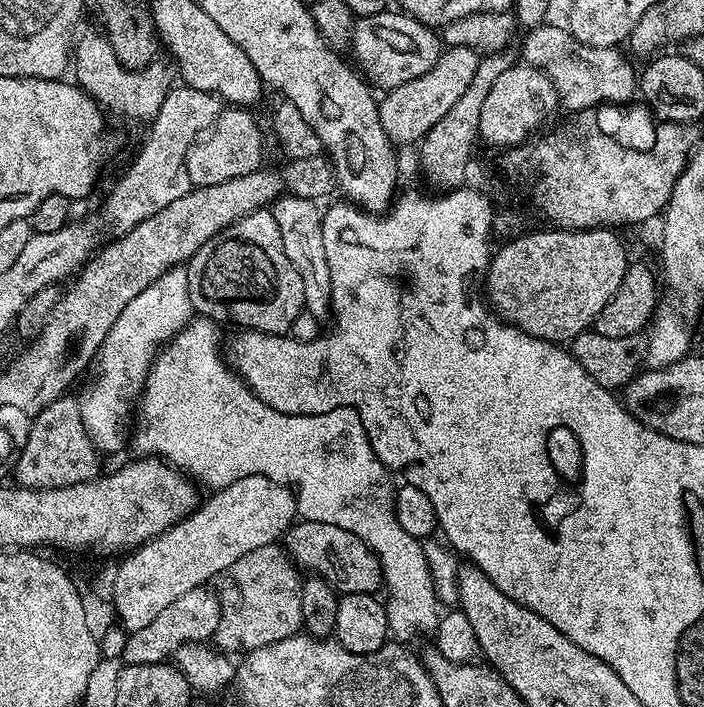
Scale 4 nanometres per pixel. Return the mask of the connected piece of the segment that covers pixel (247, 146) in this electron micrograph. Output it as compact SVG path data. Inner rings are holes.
M228 106L221 111L210 131L192 145L187 156L191 183L198 188L218 186L232 178L242 178L261 167L264 156L264 136L260 126L244 106Z

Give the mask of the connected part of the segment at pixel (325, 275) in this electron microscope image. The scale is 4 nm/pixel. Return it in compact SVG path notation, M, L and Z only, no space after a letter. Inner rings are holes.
M285 194L271 205L270 211L281 231L282 246L286 258L294 265L294 270L302 278L304 309L308 310L321 324L331 317L332 295L330 294L330 266L323 249L322 220L323 213L319 205L308 199Z

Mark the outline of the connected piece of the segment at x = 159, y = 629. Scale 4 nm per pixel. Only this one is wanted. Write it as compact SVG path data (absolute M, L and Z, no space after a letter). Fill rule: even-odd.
M211 587L195 588L190 594L182 594L175 602L170 602L150 626L131 633L126 642L123 659L130 664L162 664L184 644L203 644L211 641L218 630L220 621L220 600Z

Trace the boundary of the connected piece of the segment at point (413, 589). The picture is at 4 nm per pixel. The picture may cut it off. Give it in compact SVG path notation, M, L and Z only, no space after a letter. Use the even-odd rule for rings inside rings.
M193 318L156 353L144 380L144 391L140 393L131 447L136 447L140 451L137 453L144 456L157 455L167 460L172 467L183 470L197 485L208 487L208 490L225 488L247 476L265 476L288 485L295 491L296 511L303 519L330 522L330 526L350 530L350 534L362 538L362 542L366 542L368 549L376 555L383 570L384 584L392 591L392 597L386 600L389 633L400 642L408 642L404 640L420 636L423 632L435 633L442 612L438 610L426 554L421 541L398 526L393 477L378 454L374 454L366 426L362 426L362 418L355 408L316 410L311 413L313 416L287 416L285 412L274 410L252 393L241 376L230 367L225 353L224 356L220 353L220 332L216 328L219 328L217 321Z

